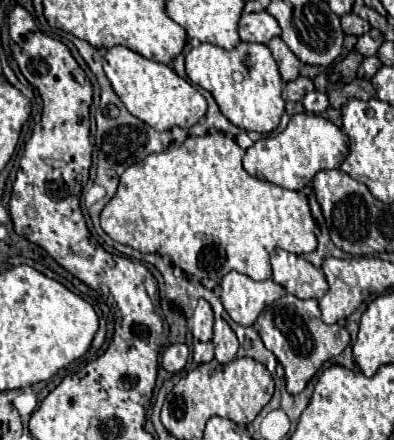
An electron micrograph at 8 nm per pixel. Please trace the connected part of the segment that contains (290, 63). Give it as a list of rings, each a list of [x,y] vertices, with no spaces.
[[[274,37],[270,43],[268,43],[276,63],[278,63],[278,69],[280,69],[280,75],[282,75],[282,81],[288,83],[288,81],[294,81],[300,73],[300,59],[286,47],[286,43],[280,39],[280,37]]]

